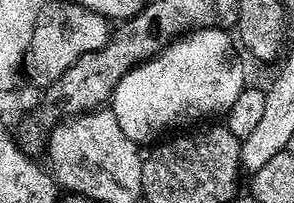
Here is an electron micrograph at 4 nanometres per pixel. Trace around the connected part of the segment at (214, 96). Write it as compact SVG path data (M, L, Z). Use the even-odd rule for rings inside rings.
M195 28L170 40L156 56L119 78L111 97L119 130L131 142L145 146L156 141L164 128L228 113L231 102L247 87L245 68L236 51L234 37L223 28Z

